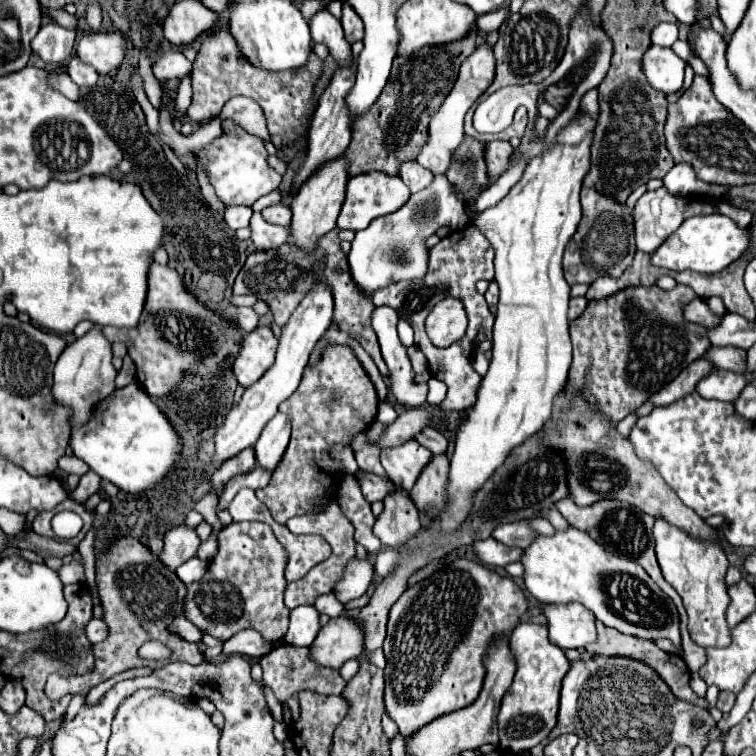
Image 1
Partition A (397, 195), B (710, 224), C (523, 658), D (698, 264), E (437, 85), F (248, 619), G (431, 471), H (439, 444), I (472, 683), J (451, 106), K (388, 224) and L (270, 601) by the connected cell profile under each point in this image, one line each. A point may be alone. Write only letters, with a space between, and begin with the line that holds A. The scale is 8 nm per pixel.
A
B D
C
E
F L
G
H
I
J
K

